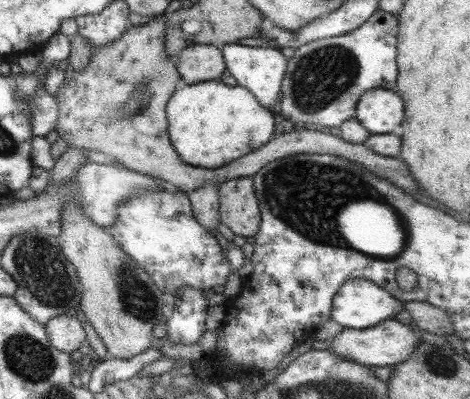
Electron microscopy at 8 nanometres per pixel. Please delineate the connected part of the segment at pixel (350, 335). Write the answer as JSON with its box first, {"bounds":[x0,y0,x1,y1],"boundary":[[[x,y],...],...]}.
{"bounds":[326,318,420,367],"boundary":[[[389,318],[380,321],[373,327],[356,330],[343,328],[331,341],[326,341],[326,343],[327,350],[339,354],[342,358],[369,367],[385,367],[385,365],[390,366],[405,361],[414,352],[420,340],[418,333],[413,332],[408,325]]]}

